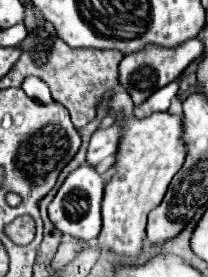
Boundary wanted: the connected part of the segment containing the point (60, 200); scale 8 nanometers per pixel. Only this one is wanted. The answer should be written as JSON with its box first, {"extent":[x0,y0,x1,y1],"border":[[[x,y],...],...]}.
{"extent":[48,164,106,240],"border":[[[88,164],[78,166],[60,186],[56,198],[52,200],[52,204],[48,206],[48,216],[54,222],[54,226],[62,232],[62,234],[70,234],[74,238],[80,240],[94,240],[100,230],[102,230],[102,216],[100,216],[100,206],[102,206],[102,196],[104,196],[104,186],[106,180],[104,176]]]}

